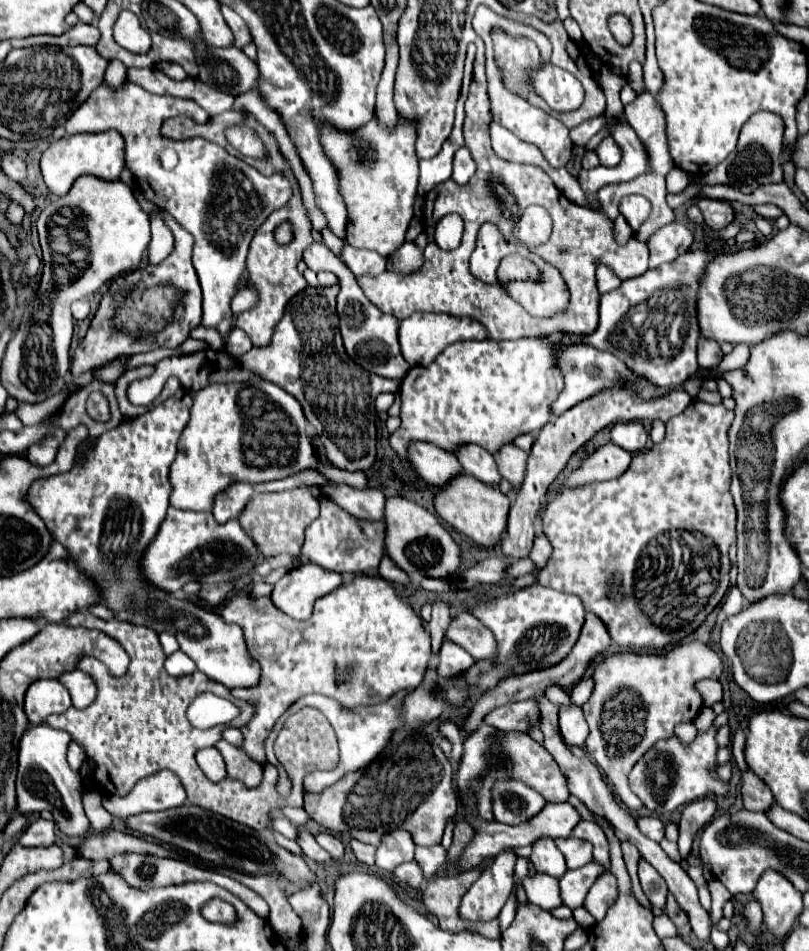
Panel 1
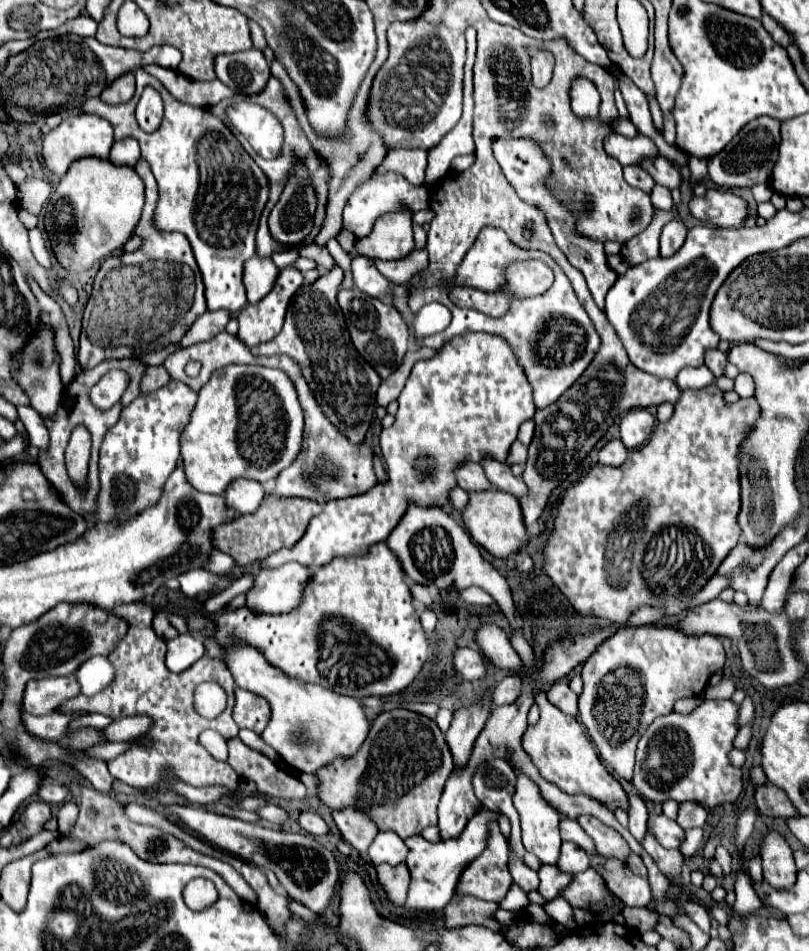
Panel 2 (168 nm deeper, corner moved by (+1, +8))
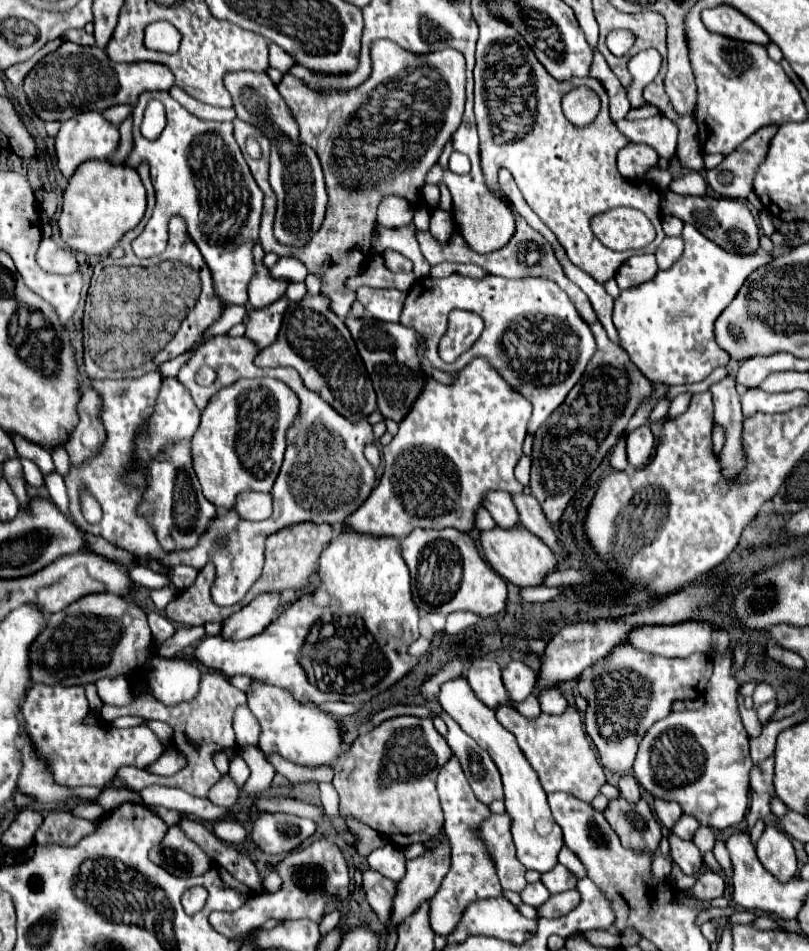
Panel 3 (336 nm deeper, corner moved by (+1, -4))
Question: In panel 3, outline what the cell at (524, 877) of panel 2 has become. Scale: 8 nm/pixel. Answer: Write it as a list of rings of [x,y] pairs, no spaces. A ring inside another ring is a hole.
[[[492,815],[486,823],[482,823],[482,839],[488,843],[490,855],[498,867],[502,889],[520,893],[526,887],[526,867],[516,857],[508,815]]]

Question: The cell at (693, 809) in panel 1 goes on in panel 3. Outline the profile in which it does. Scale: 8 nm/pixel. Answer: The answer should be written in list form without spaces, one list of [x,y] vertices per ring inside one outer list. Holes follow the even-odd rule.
[[[682,815],[678,819],[678,823],[672,827],[672,833],[678,835],[680,839],[692,839],[694,833],[698,831],[698,827],[700,827],[700,823],[692,815]]]

